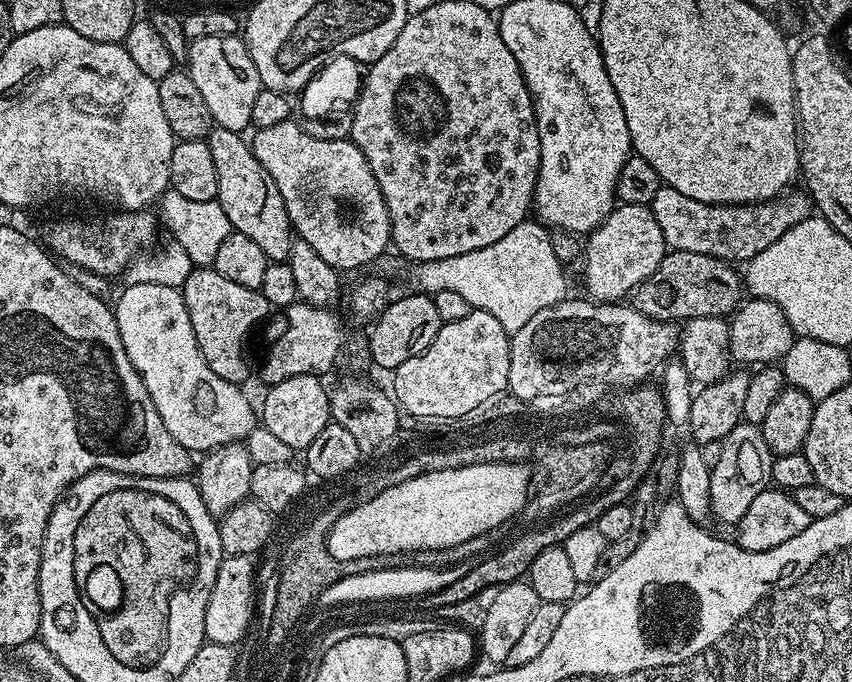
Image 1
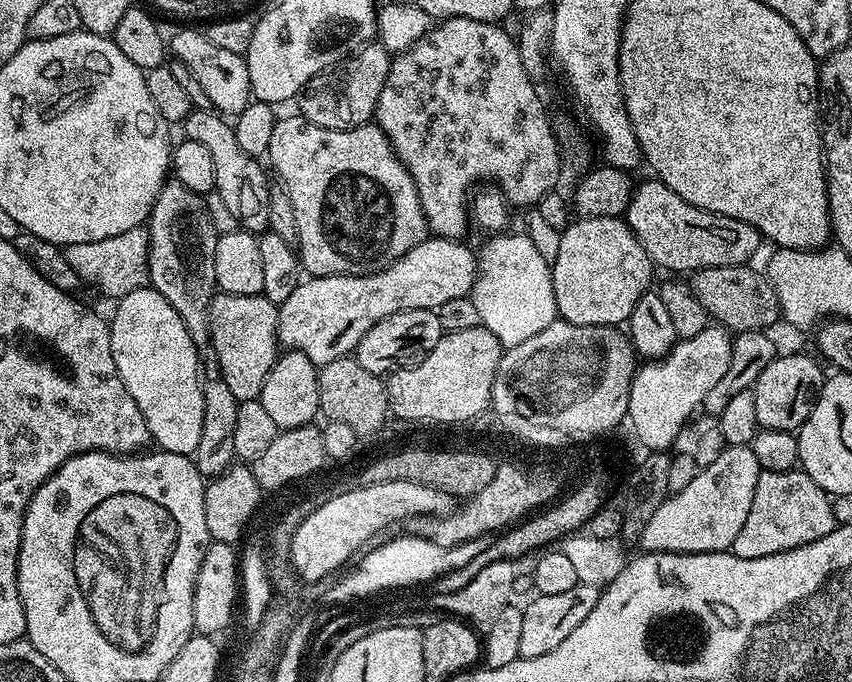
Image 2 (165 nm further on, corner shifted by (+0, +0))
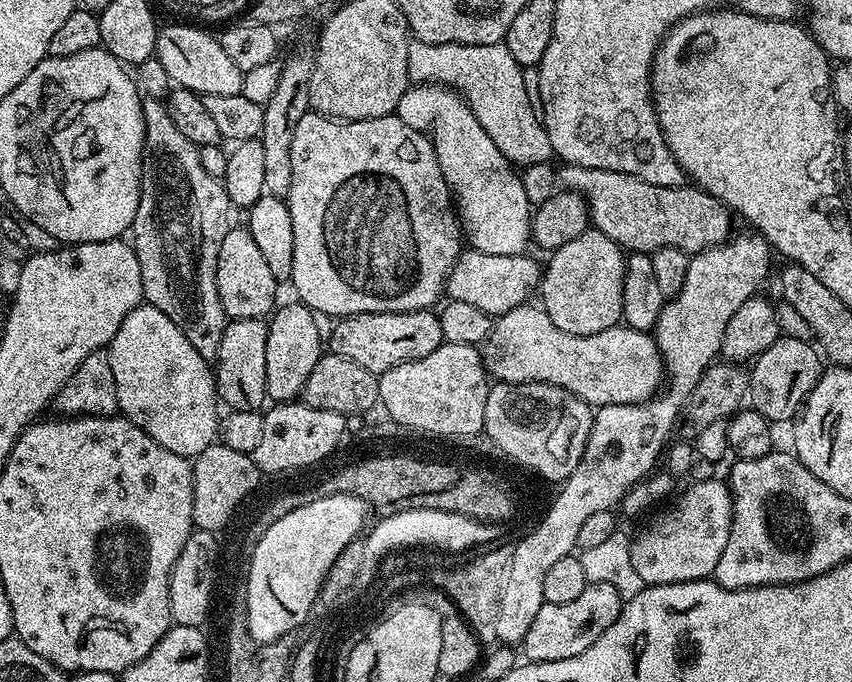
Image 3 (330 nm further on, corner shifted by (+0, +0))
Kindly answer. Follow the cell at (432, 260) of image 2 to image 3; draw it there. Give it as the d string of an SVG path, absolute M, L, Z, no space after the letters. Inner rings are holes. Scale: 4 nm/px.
M469 247L461 251L459 260L450 270L446 285L448 300L461 300L469 305L478 306L491 318L505 316L520 304L529 303L528 296L540 286L542 264L531 260L528 254L511 256L510 254L494 255L480 253Z

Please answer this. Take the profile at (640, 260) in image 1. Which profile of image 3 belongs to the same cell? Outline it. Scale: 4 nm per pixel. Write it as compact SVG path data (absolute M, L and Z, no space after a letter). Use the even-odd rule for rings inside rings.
M589 226L578 238L566 242L566 246L555 249L546 260L540 277L539 303L544 312L566 334L589 336L602 330L610 330L621 323L622 290L624 289L625 249L615 244L606 234Z

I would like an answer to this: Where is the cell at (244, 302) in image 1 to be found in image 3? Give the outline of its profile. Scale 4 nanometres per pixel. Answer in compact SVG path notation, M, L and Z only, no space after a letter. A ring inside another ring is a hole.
M229 319L224 326L222 346L215 369L216 395L225 409L237 412L250 410L260 412L268 400L266 390L266 338L268 325L263 319ZM220 364L220 368L219 368ZM225 404L225 405L224 405ZM264 404L264 405L263 405Z

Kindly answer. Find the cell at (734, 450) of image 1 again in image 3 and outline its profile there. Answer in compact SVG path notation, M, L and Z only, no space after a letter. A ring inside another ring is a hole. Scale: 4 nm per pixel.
M700 480L692 484L680 497L675 497L676 505L668 508L645 532L631 537L630 559L634 562L634 570L642 578L646 586L654 584L677 584L711 577L718 566L718 558L722 558L722 550L726 550L726 538L730 538L732 525L732 489L720 480Z

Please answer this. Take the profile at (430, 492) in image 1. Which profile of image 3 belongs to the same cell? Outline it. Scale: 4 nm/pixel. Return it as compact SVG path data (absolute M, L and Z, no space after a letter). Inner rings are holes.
M350 493L320 498L278 518L259 540L255 541L255 548L252 549L247 563L247 579L248 590L252 596L252 602L248 605L249 633L257 644L273 644L276 640L282 640L286 633L294 631L307 618L323 585L318 577L327 576L346 546L365 531L364 509L365 502Z

